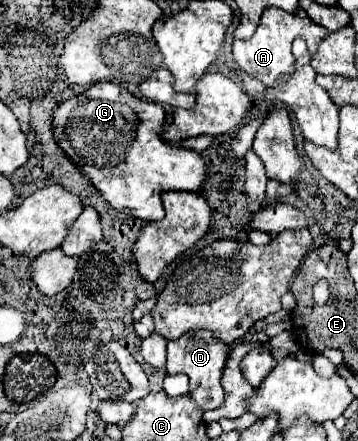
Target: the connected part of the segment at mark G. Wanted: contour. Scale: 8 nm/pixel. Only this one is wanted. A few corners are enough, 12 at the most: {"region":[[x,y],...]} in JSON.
{"region":[[100,82],[58,106],[56,144],[118,212],[156,222],[208,166],[166,112]]}

